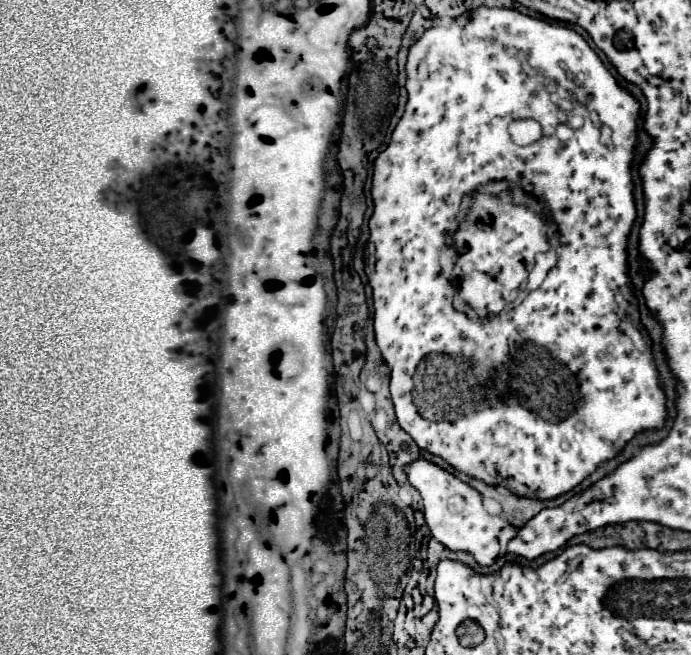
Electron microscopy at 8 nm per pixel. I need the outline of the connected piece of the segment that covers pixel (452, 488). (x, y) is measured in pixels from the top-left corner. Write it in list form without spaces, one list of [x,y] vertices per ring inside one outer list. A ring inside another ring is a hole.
[[[416,460],[408,468],[410,484],[420,492],[424,502],[424,518],[432,536],[450,550],[468,552],[480,566],[492,566],[500,556],[500,530],[494,528],[494,516],[482,506],[482,496],[466,482],[454,478],[432,462]]]

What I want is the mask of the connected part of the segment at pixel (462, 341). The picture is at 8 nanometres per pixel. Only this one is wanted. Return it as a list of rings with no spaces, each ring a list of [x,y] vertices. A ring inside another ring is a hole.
[[[480,6],[480,8],[476,8],[476,10],[470,10],[470,12],[466,12],[466,14],[462,14],[462,18],[458,18],[458,20],[460,20],[460,22],[458,22],[458,24],[452,24],[452,26],[432,26],[432,28],[428,28],[428,30],[426,30],[426,32],[424,32],[424,34],[422,34],[422,36],[420,36],[420,38],[418,38],[418,40],[416,40],[416,42],[414,42],[414,44],[412,44],[412,46],[410,46],[410,50],[408,50],[408,60],[406,60],[406,90],[408,90],[408,102],[406,102],[406,110],[404,110],[404,116],[402,116],[402,118],[400,118],[400,122],[398,122],[398,124],[396,124],[396,128],[394,128],[394,132],[392,132],[392,140],[390,140],[390,144],[388,144],[388,146],[386,146],[386,148],[384,148],[384,150],[382,150],[382,152],[380,152],[380,154],[378,154],[378,156],[376,156],[376,160],[374,160],[374,174],[372,174],[372,188],[370,188],[370,194],[372,194],[372,202],[374,202],[374,212],[372,212],[372,216],[370,216],[370,220],[368,220],[368,230],[370,230],[370,238],[368,238],[368,242],[372,242],[372,244],[374,244],[374,246],[376,246],[376,268],[374,268],[374,272],[368,272],[368,274],[366,274],[366,276],[368,276],[368,284],[370,284],[370,288],[372,288],[372,296],[374,296],[374,334],[376,334],[376,344],[378,344],[378,348],[380,348],[380,354],[382,354],[382,358],[384,358],[384,362],[386,362],[386,366],[388,366],[388,368],[390,368],[390,394],[392,394],[392,402],[394,402],[394,410],[396,410],[396,422],[398,422],[398,424],[400,424],[400,428],[402,428],[402,430],[404,430],[404,432],[406,432],[406,434],[410,434],[410,436],[412,436],[412,440],[414,440],[414,442],[416,442],[416,444],[418,444],[418,446],[420,446],[420,448],[422,448],[422,450],[428,450],[428,452],[430,452],[430,454],[434,454],[434,456],[440,456],[440,458],[442,458],[442,460],[446,460],[446,462],[448,462],[448,464],[450,464],[450,466],[454,466],[454,468],[456,468],[456,470],[460,470],[460,472],[464,472],[464,474],[468,474],[468,476],[472,476],[472,478],[476,478],[476,480],[482,480],[482,482],[486,482],[486,484],[488,484],[488,486],[498,486],[498,484],[500,484],[500,482],[502,482],[502,480],[506,480],[506,486],[508,486],[508,488],[510,488],[510,490],[512,490],[512,492],[514,492],[514,494],[518,494],[518,496],[528,496],[528,498],[536,498],[536,500],[554,500],[554,498],[558,498],[558,496],[562,496],[562,494],[566,494],[566,492],[570,492],[570,490],[572,490],[572,488],[574,488],[574,486],[578,486],[578,484],[580,484],[580,482],[582,482],[582,480],[586,480],[586,478],[588,478],[588,476],[590,476],[590,474],[592,474],[592,472],[594,472],[594,470],[596,470],[596,468],[598,468],[598,466],[600,466],[600,464],[604,464],[604,462],[608,462],[608,460],[612,460],[612,458],[614,458],[614,456],[616,456],[616,454],[618,454],[618,452],[620,452],[620,450],[622,450],[622,448],[624,448],[624,446],[626,446],[626,444],[628,444],[628,442],[630,442],[630,440],[632,440],[632,438],[634,438],[634,436],[636,436],[636,434],[640,434],[640,432],[646,432],[646,430],[660,430],[660,428],[662,428],[662,426],[664,426],[664,422],[666,422],[666,418],[668,418],[668,410],[666,410],[666,392],[664,392],[664,388],[662,388],[662,384],[660,384],[660,374],[658,374],[658,368],[656,368],[656,364],[654,364],[654,360],[652,360],[652,358],[650,358],[650,356],[648,356],[648,354],[642,354],[642,352],[640,352],[640,350],[636,350],[636,346],[634,346],[634,342],[632,342],[632,340],[630,340],[630,338],[628,338],[628,336],[626,336],[626,334],[624,334],[624,332],[622,332],[622,330],[620,330],[620,322],[622,322],[622,318],[624,318],[624,316],[626,316],[626,306],[628,306],[628,302],[626,302],[626,300],[624,300],[624,296],[622,296],[622,292],[620,292],[620,288],[622,288],[622,286],[632,286],[632,280],[630,280],[630,274],[628,274],[628,236],[630,236],[630,230],[632,230],[632,224],[634,224],[634,220],[636,220],[636,202],[634,202],[634,198],[624,198],[624,190],[616,190],[616,198],[600,198],[600,194],[606,194],[606,190],[604,190],[604,186],[612,186],[612,178],[616,178],[616,174],[620,174],[620,178],[616,178],[616,186],[618,186],[618,182],[620,182],[620,184],[622,184],[622,182],[624,182],[624,186],[626,186],[626,188],[628,188],[628,186],[630,186],[630,188],[632,188],[632,192],[630,192],[630,194],[634,194],[634,182],[632,182],[632,162],[634,162],[634,148],[635,148],[635,145],[636,145],[636,143],[637,143],[637,135],[636,135],[636,134],[637,134],[637,132],[636,132],[636,131],[637,131],[637,129],[638,129],[638,128],[636,128],[636,130],[632,130],[632,136],[630,136],[630,138],[624,138],[624,136],[612,136],[612,128],[610,128],[610,126],[608,126],[608,124],[602,124],[602,122],[600,122],[600,121],[599,121],[599,118],[600,118],[600,116],[598,116],[598,112],[596,112],[596,110],[590,110],[590,108],[588,108],[588,102],[590,102],[590,100],[592,100],[592,98],[590,98],[590,94],[588,94],[588,90],[590,90],[590,92],[592,92],[592,94],[596,94],[596,92],[594,92],[594,90],[596,90],[596,88],[594,88],[594,86],[598,86],[598,76],[612,76],[612,74],[610,74],[610,72],[608,72],[608,68],[606,68],[606,66],[604,66],[604,64],[602,64],[602,60],[600,60],[600,58],[598,58],[598,56],[596,56],[596,52],[594,52],[594,50],[592,50],[592,48],[590,48],[590,46],[588,46],[588,44],[586,44],[586,40],[584,40],[584,38],[580,38],[580,34],[576,34],[576,32],[574,32],[574,30],[572,30],[572,28],[566,28],[566,26],[558,26],[558,24],[550,24],[550,22],[546,22],[546,20],[538,20],[538,18],[532,18],[532,16],[526,16],[526,14],[522,14],[522,12],[518,12],[518,10],[512,10],[512,8],[488,8],[488,6]],[[530,30],[540,30],[540,36],[536,36],[536,40],[534,40],[534,42],[532,42],[532,40],[530,40]],[[551,60],[552,60],[552,62],[562,62],[562,64],[564,64],[564,66],[566,66],[566,68],[568,68],[568,72],[572,72],[572,74],[574,74],[574,81],[575,81],[575,82],[576,82],[576,84],[578,84],[578,85],[579,85],[579,86],[581,86],[581,87],[583,87],[583,88],[584,88],[584,93],[585,93],[585,94],[586,94],[586,95],[587,95],[587,99],[584,99],[584,100],[583,100],[583,101],[582,101],[582,103],[583,103],[583,104],[584,104],[584,105],[585,105],[585,106],[586,106],[586,107],[585,107],[585,106],[584,106],[584,105],[582,105],[582,104],[580,104],[580,103],[579,103],[579,102],[578,102],[578,105],[577,105],[577,107],[574,107],[574,109],[573,109],[573,110],[572,110],[572,111],[571,111],[571,112],[570,112],[570,113],[562,113],[562,111],[560,111],[560,110],[559,110],[559,108],[558,108],[558,106],[556,106],[556,104],[554,104],[554,102],[552,102],[552,100],[550,100],[550,90],[548,90],[548,86],[546,86],[546,80],[544,80],[544,76],[542,76],[542,74],[540,74],[540,72],[538,72],[538,70],[540,70],[540,68],[544,68],[544,70],[545,70],[545,76],[551,76]],[[414,112],[416,112],[416,114],[418,114],[418,118],[416,118],[416,120],[414,120],[414,118],[412,118],[412,116],[414,116]],[[590,113],[591,113],[591,117],[593,117],[593,120],[594,120],[594,123],[595,123],[595,124],[596,124],[596,125],[599,125],[599,126],[606,126],[606,127],[608,127],[608,128],[610,128],[610,129],[602,129],[602,136],[601,136],[601,138],[600,138],[600,141],[601,141],[601,143],[603,143],[603,144],[604,144],[604,145],[606,145],[606,146],[602,146],[602,144],[600,144],[600,142],[596,142],[596,140],[594,140],[594,142],[590,142],[590,146],[588,146],[588,142],[580,142],[580,128],[582,128],[582,126],[584,126],[584,124],[586,124],[586,120],[591,120],[591,118],[590,118]],[[514,118],[536,118],[536,120],[538,120],[538,122],[540,122],[540,124],[542,124],[542,128],[544,128],[544,138],[542,138],[542,140],[538,140],[538,142],[534,142],[534,144],[530,144],[530,146],[518,146],[518,144],[514,144],[514,142],[512,142],[512,140],[510,140],[510,136],[508,136],[508,130],[506,130],[506,126],[508,126],[508,124],[510,124],[510,122],[512,122],[512,120],[514,120]],[[606,162],[608,162],[608,166],[610,166],[610,168],[614,168],[614,170],[612,170],[612,172],[606,172]],[[500,178],[506,178],[506,180],[518,180],[518,182],[522,182],[522,184],[524,184],[524,186],[526,186],[526,188],[528,188],[528,190],[532,190],[532,192],[534,192],[534,194],[536,194],[536,196],[538,196],[538,198],[540,198],[540,200],[544,200],[544,204],[546,204],[546,208],[544,208],[544,212],[548,212],[548,208],[550,208],[550,210],[552,210],[552,212],[554,212],[554,220],[556,220],[556,223],[551,223],[551,226],[557,226],[557,225],[556,225],[556,224],[558,224],[558,234],[560,234],[560,240],[562,240],[562,246],[560,246],[560,248],[555,248],[555,250],[554,250],[554,248],[551,248],[551,245],[550,245],[550,240],[548,240],[548,222],[546,222],[546,216],[544,216],[544,214],[542,214],[542,212],[539,212],[539,209],[541,209],[541,205],[540,205],[540,204],[539,204],[539,202],[538,202],[538,200],[537,200],[537,199],[536,199],[536,198],[534,198],[534,197],[533,197],[533,196],[531,196],[531,195],[529,195],[529,194],[526,194],[526,193],[525,193],[525,191],[524,191],[524,189],[523,189],[523,187],[522,187],[522,186],[521,186],[521,185],[520,185],[520,184],[518,184],[518,183],[514,183],[514,182],[513,182],[513,183],[509,183],[509,182],[507,182],[507,181],[505,181],[505,180],[501,180],[501,181],[490,181],[490,182],[488,182],[488,183],[487,183],[487,184],[486,184],[486,185],[485,185],[485,188],[487,188],[487,194],[486,194],[486,192],[476,192],[476,194],[472,194],[472,198],[484,198],[484,204],[482,204],[482,202],[480,202],[480,204],[478,204],[478,212],[474,212],[474,210],[468,210],[468,209],[469,209],[469,207],[470,207],[470,206],[471,206],[471,200],[470,200],[470,196],[469,196],[469,195],[465,195],[465,196],[464,196],[464,197],[463,197],[463,200],[462,200],[462,205],[460,205],[460,207],[461,207],[461,206],[462,206],[462,207],[463,207],[463,209],[465,209],[465,212],[466,212],[466,216],[464,216],[464,218],[462,218],[462,222],[460,222],[460,224],[462,224],[462,228],[458,228],[458,230],[454,230],[454,232],[452,232],[452,242],[454,242],[454,246],[456,246],[456,248],[458,248],[458,254],[460,254],[460,256],[458,256],[458,262],[456,262],[456,266],[454,266],[454,270],[452,270],[452,278],[450,278],[450,280],[449,280],[449,279],[448,279],[448,278],[446,278],[446,277],[444,277],[444,276],[442,276],[442,275],[441,275],[441,274],[440,274],[440,271],[441,271],[441,268],[440,268],[440,261],[439,261],[439,256],[438,256],[438,248],[442,248],[442,246],[444,246],[444,242],[446,242],[446,240],[444,240],[444,230],[446,230],[446,228],[448,228],[448,226],[450,226],[450,218],[454,218],[454,214],[456,214],[456,212],[458,212],[458,203],[459,203],[459,202],[460,202],[460,200],[461,200],[461,198],[462,198],[462,194],[466,194],[466,192],[472,192],[472,190],[474,190],[474,188],[476,188],[476,186],[478,186],[478,184],[482,184],[482,182],[486,182],[486,180],[500,180]],[[501,189],[511,189],[511,191],[512,191],[512,193],[513,193],[513,202],[512,202],[512,196],[510,196],[510,194],[508,194],[508,198],[500,198],[500,196],[498,196],[498,194],[499,194],[499,192],[501,192]],[[452,286],[454,286],[454,288],[456,288],[456,294],[458,294],[458,296],[460,296],[460,298],[462,298],[462,300],[464,300],[464,302],[466,302],[466,304],[472,304],[472,308],[476,308],[476,314],[478,314],[478,318],[484,318],[484,320],[474,320],[474,322],[468,322],[468,318],[466,318],[466,316],[464,316],[464,314],[460,314],[460,312],[456,312],[456,310],[454,310],[454,308],[452,308],[452,304],[450,304],[450,302],[452,302],[452,294],[454,294],[454,288],[452,288]],[[526,288],[528,288],[528,289],[529,289],[529,290],[535,290],[535,289],[537,289],[537,288],[538,288],[538,290],[536,290],[536,292],[528,292],[528,296],[526,296],[526,298],[524,298],[524,300],[522,300],[522,304],[520,304],[520,306],[516,306],[516,308],[514,308],[514,310],[512,310],[512,312],[508,312],[508,314],[500,314],[500,312],[502,312],[502,310],[504,310],[504,308],[506,308],[506,306],[508,306],[508,304],[512,304],[512,302],[514,302],[514,300],[516,300],[516,296],[518,296],[518,294],[520,294],[520,290],[522,290],[522,292],[524,292],[524,290],[526,290]],[[542,352],[550,352],[550,358],[556,358],[556,360],[560,360],[560,362],[562,362],[562,364],[566,364],[566,366],[568,366],[568,370],[570,370],[570,372],[572,372],[572,374],[574,374],[574,376],[576,376],[576,378],[578,378],[578,384],[576,384],[576,386],[574,386],[574,388],[576,388],[576,394],[572,394],[572,402],[568,402],[568,414],[564,414],[564,418],[560,418],[560,422],[544,422],[544,418],[548,418],[548,416],[546,416],[546,412],[548,412],[548,410],[558,410],[558,402],[560,402],[560,400],[562,400],[562,392],[564,392],[564,390],[562,390],[562,380],[558,380],[558,378],[564,378],[564,374],[566,374],[566,378],[568,378],[568,372],[564,372],[564,366],[562,366],[562,364],[560,364],[560,362],[546,362],[546,360],[544,360],[544,358],[542,358]],[[454,354],[464,354],[464,358],[476,358],[476,362],[470,362],[470,360],[464,360],[464,358],[460,358],[460,356],[454,356]],[[416,362],[418,362],[418,366],[420,366],[420,364],[422,364],[422,362],[426,362],[426,368],[424,368],[424,372],[422,372],[422,370],[420,370],[420,372],[416,372],[416,368],[418,368],[418,366],[416,366]],[[486,376],[491,376],[491,377],[494,377],[494,378],[495,378],[495,379],[496,379],[496,381],[497,381],[497,382],[498,382],[498,383],[500,383],[500,382],[501,382],[501,384],[502,384],[502,385],[503,385],[503,388],[504,388],[504,389],[503,389],[503,391],[502,391],[502,392],[501,392],[501,397],[502,397],[502,400],[500,400],[500,386],[496,386],[496,384],[494,384],[494,378],[486,378]],[[458,390],[462,390],[462,392],[466,392],[466,398],[468,398],[468,410],[470,410],[470,412],[472,412],[472,408],[478,408],[478,404],[480,404],[480,402],[482,402],[482,400],[484,400],[484,398],[492,398],[492,396],[494,396],[494,398],[498,398],[498,400],[500,400],[500,401],[496,401],[496,400],[493,400],[493,399],[491,399],[491,400],[488,400],[488,401],[485,401],[485,402],[484,402],[484,403],[483,403],[483,404],[481,404],[481,405],[480,405],[480,406],[479,406],[479,408],[478,408],[478,409],[477,409],[477,410],[476,410],[476,411],[475,411],[475,412],[474,412],[474,413],[473,413],[473,414],[470,414],[470,415],[465,415],[465,416],[461,416],[461,417],[459,417],[459,418],[458,418],[458,419],[457,419],[457,420],[456,420],[456,422],[449,422],[449,421],[441,421],[441,422],[428,422],[428,418],[438,418],[438,416],[432,416],[432,414],[428,414],[428,412],[436,412],[436,414],[438,414],[438,412],[450,412],[450,408],[452,408],[452,410],[454,410],[454,396],[456,396],[456,394],[458,394]]]

